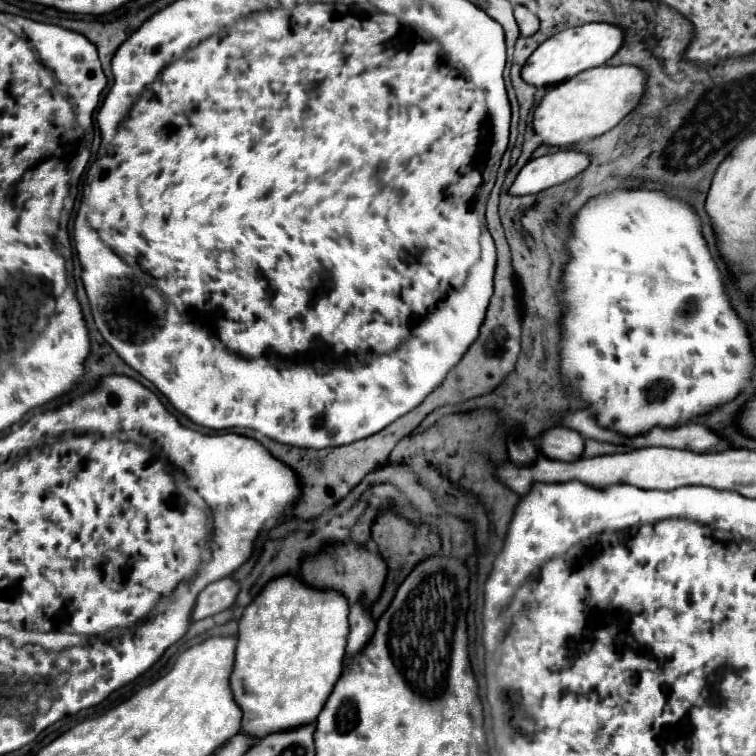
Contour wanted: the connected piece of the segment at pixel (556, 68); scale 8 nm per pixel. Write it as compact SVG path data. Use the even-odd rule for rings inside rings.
M590 22L584 26L576 26L576 28L566 28L558 34L554 34L552 38L548 38L546 42L542 42L532 56L526 60L526 64L522 66L522 80L526 84L532 86L552 86L552 84L560 84L584 70L596 68L606 64L616 50L620 48L620 44L624 42L624 32L620 32L620 28L616 28L614 24L598 24L598 22Z

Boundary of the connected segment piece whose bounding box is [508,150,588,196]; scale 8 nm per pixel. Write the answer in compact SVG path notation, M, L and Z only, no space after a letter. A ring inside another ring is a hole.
M558 150L554 154L546 154L530 160L520 170L514 184L508 188L508 192L512 196L538 194L550 186L556 186L574 178L586 166L588 166L588 156L576 150Z

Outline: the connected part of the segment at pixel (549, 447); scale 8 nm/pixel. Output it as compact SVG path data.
M552 426L540 436L540 452L548 458L574 462L584 452L584 438L564 426Z

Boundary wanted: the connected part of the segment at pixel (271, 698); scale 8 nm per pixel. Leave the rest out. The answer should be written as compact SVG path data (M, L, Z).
M292 574L276 576L264 584L240 618L236 662L230 676L234 700L244 712L240 732L262 738L266 734L298 728L316 720L326 704L326 696L342 674L342 660L348 642L348 608L350 604L344 594L312 588Z

